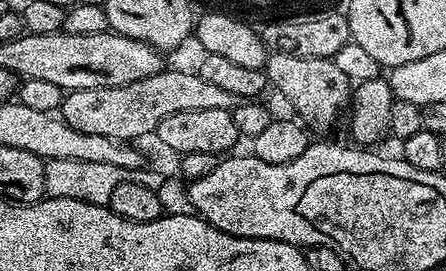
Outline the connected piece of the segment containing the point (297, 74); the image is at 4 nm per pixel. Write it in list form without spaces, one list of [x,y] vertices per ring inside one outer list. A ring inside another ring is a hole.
[[[271,51],[266,57],[264,69],[271,89],[275,88],[294,107],[293,115],[311,133],[326,132],[338,119],[343,119],[352,100],[352,81],[334,65],[333,60],[324,58],[300,58],[296,54]]]

